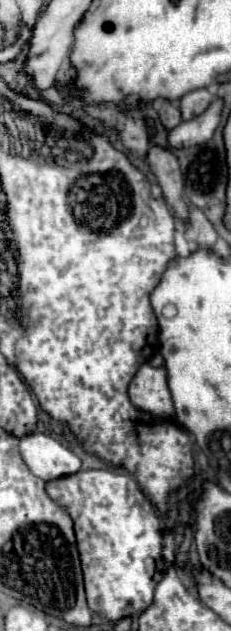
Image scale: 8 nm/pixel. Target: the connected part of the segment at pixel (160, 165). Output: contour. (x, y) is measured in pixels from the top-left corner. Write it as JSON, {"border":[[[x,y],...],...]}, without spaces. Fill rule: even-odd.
{"border":[[[151,147],[149,155],[147,155],[147,163],[151,173],[155,175],[163,197],[167,201],[167,205],[171,207],[171,211],[187,223],[189,217],[189,205],[183,199],[183,177],[179,171],[179,161],[177,157],[169,151],[169,149],[161,149],[161,147]]]}

